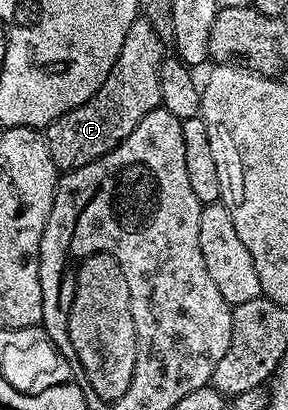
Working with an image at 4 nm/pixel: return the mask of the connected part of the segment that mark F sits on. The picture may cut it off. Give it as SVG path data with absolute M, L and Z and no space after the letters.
M137 18L127 29L127 37L123 37L123 49L111 65L111 73L107 73L107 81L83 101L75 109L63 113L48 127L44 128L45 144L53 158L58 172L74 171L99 157L103 157L111 149L124 141L156 107L161 106L159 93L159 69L162 59L166 58L167 47L162 43L159 33L151 29L145 19Z

